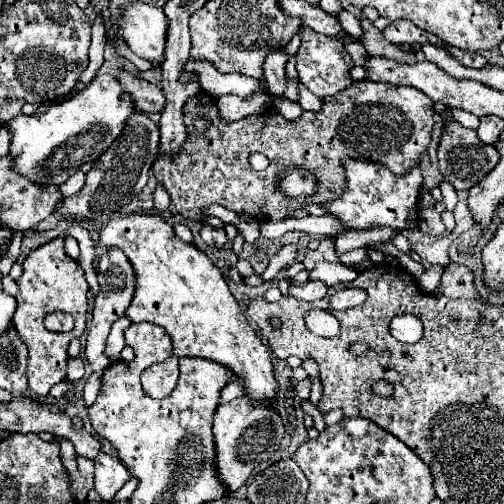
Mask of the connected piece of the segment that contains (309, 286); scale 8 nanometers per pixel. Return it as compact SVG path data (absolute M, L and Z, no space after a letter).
M310 279L304 285L290 283L290 287L288 287L288 295L292 295L294 299L300 299L300 301L318 301L326 295L326 291L328 291L328 287L324 283L310 281Z

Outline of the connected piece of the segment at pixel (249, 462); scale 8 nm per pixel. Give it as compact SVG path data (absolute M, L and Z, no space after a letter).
M238 397L226 405L220 405L214 413L212 433L216 439L216 475L228 485L228 493L238 491L246 485L250 473L272 457L284 437L284 423L276 411L268 405L254 405L246 397Z

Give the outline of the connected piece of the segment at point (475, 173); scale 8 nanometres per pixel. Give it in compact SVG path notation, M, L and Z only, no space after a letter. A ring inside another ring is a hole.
M456 121L444 127L442 141L438 147L438 163L440 173L456 187L456 189L470 189L478 185L498 163L498 151L492 145L484 145L474 129L464 129Z

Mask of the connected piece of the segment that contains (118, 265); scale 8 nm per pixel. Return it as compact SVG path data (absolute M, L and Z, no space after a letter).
M108 249L106 253L100 255L98 261L98 281L102 291L98 293L98 297L94 299L94 309L92 309L92 323L88 325L88 337L86 337L86 359L90 363L90 367L94 369L94 373L104 373L104 369L110 365L110 359L104 353L106 347L106 337L110 333L112 323L122 317L126 313L126 309L130 307L132 295L136 291L136 277L134 277L134 267L128 261L128 257L120 251L120 249Z

